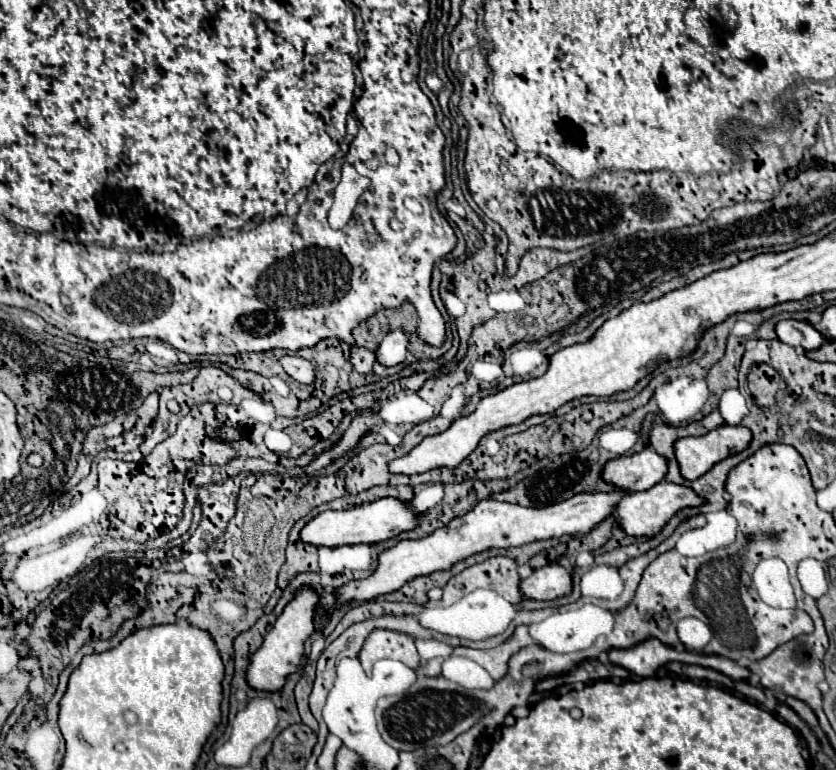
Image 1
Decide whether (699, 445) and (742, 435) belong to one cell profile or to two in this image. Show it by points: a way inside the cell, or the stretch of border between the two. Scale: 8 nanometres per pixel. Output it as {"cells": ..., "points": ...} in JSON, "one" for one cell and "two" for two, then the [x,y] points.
{"cells":"one","points":[[720,444]]}

